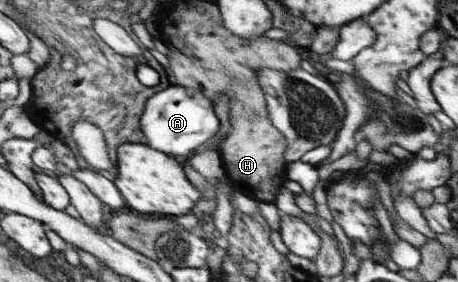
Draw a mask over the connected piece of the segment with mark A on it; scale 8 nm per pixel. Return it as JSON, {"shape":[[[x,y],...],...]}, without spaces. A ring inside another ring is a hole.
{"shape":[[[178,83],[167,86],[149,100],[141,117],[141,128],[146,134],[147,144],[178,158],[178,161],[186,161],[202,143],[220,131],[222,123],[214,108],[214,101],[196,89]]]}

